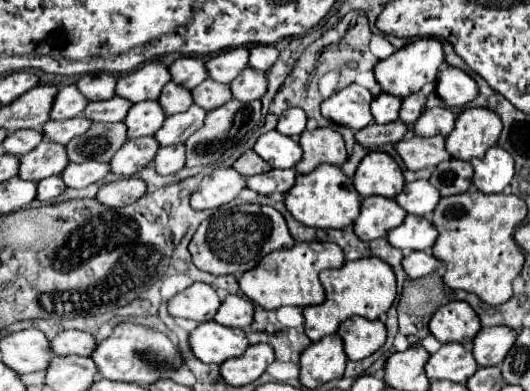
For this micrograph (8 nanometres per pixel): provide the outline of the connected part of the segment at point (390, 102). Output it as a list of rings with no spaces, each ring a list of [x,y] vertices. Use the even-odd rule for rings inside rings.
[[[379,93],[373,101],[371,101],[371,113],[375,123],[393,123],[397,119],[401,107],[401,99],[389,93]]]

